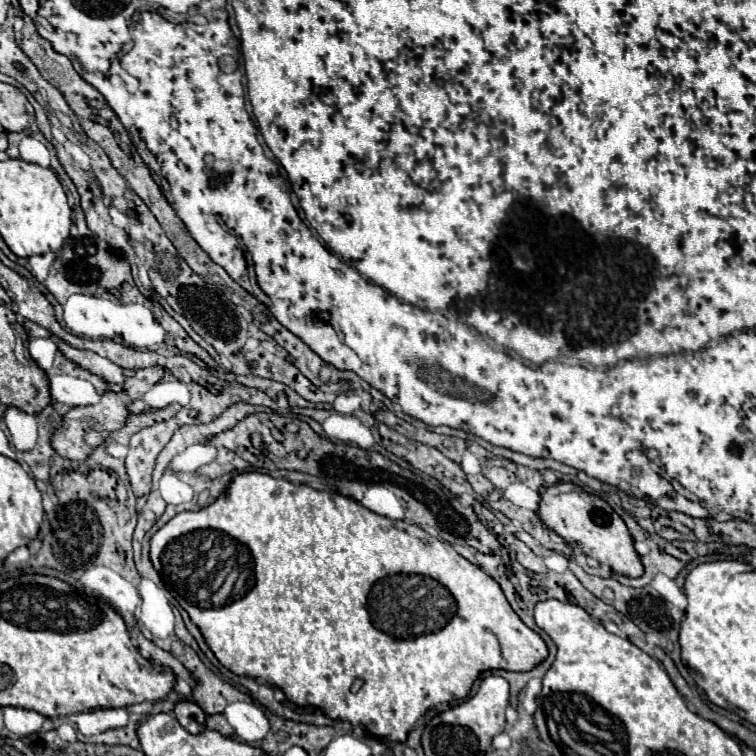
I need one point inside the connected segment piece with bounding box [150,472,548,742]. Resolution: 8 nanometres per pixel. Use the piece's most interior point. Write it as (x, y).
(306, 588)

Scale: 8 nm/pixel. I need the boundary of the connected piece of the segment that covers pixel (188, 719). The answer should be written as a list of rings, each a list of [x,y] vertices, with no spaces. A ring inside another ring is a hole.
[[[178,702],[174,708],[174,714],[176,714],[176,720],[180,722],[180,726],[184,730],[188,730],[190,734],[200,734],[206,728],[204,710],[192,702]]]

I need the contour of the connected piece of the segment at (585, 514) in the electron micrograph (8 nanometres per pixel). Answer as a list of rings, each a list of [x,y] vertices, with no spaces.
[[[558,482],[546,486],[540,494],[538,516],[550,530],[560,534],[566,542],[578,544],[586,556],[596,558],[600,564],[610,566],[614,572],[624,574],[628,578],[638,578],[644,572],[624,520],[610,508],[606,500],[584,492],[580,486],[572,482]]]

